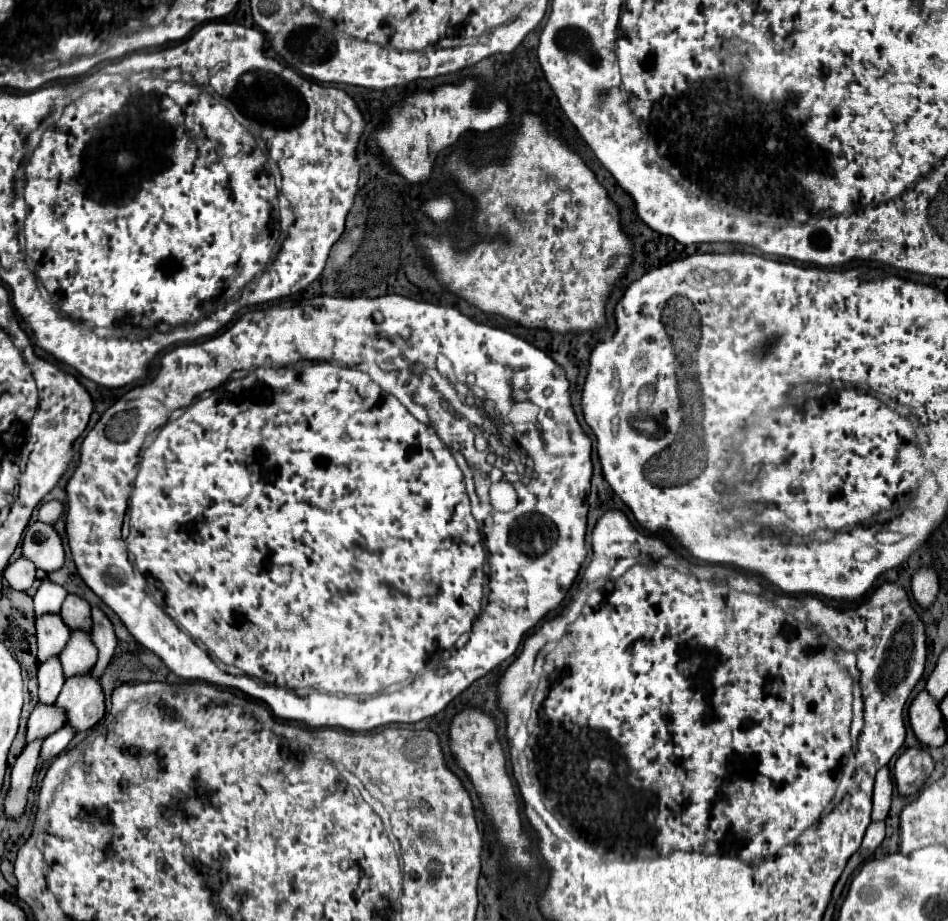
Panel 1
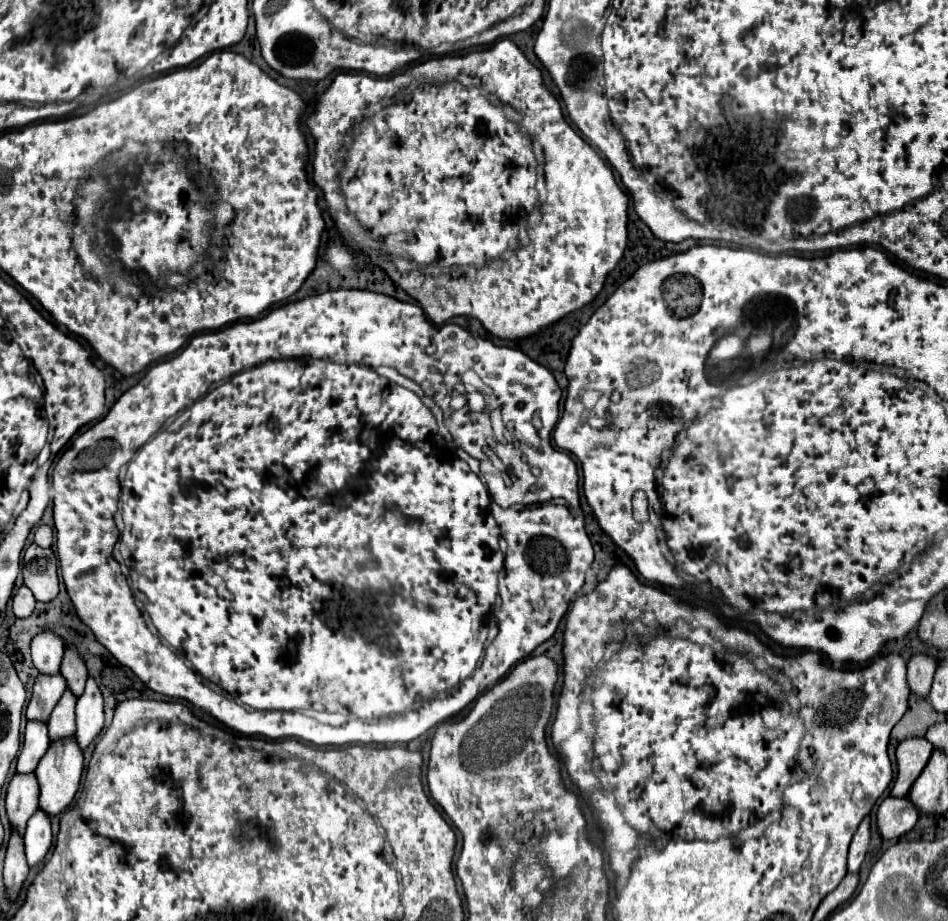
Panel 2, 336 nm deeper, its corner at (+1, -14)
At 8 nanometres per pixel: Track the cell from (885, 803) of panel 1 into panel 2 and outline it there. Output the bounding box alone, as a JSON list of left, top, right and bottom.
[847,816,871,872]

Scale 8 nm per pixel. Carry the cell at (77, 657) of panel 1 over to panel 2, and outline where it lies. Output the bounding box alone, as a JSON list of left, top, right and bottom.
[49,688,77,740]

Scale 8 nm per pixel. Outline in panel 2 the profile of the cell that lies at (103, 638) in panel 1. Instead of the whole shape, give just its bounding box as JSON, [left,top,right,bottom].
[77,676,103,750]

